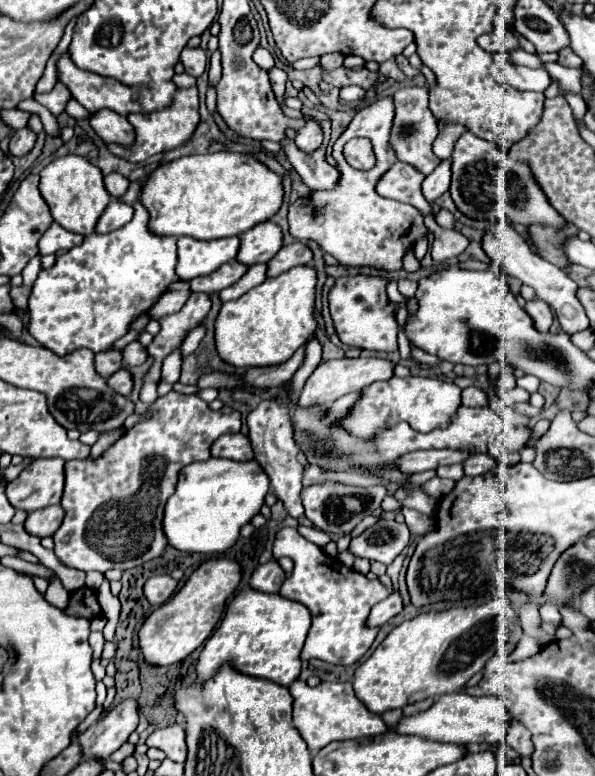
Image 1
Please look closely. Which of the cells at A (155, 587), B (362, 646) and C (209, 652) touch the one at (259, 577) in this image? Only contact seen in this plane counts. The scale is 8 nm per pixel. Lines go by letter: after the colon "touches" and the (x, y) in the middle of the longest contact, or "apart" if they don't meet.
A: apart
B: touches (281, 584)
C: touches (263, 591)

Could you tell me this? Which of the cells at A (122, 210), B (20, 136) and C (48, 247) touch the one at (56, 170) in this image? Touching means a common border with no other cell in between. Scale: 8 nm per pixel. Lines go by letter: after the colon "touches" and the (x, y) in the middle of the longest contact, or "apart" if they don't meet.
A: touches (100, 215)
B: apart
C: touches (68, 229)

